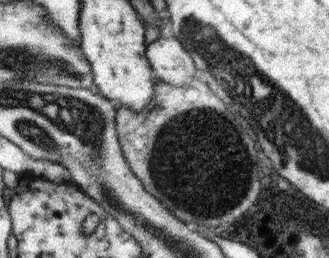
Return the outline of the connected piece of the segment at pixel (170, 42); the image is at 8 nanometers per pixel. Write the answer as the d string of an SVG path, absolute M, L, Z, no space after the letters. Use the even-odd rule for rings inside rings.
M175 37L158 38L146 44L146 56L155 80L182 86L194 79L196 65Z

